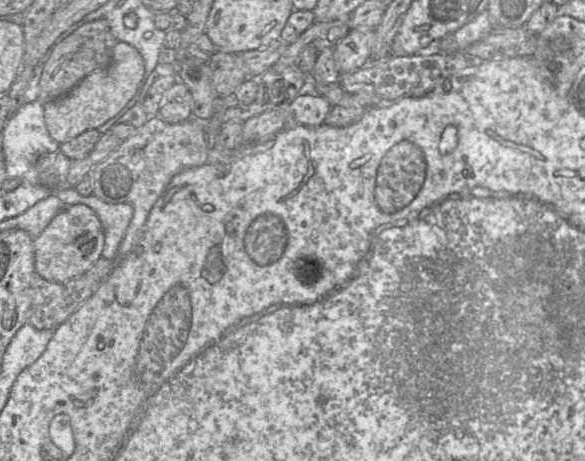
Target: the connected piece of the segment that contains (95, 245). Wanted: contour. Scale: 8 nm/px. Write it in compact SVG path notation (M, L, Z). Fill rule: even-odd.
M85 204L66 206L43 232L33 238L36 276L51 282L65 282L79 277L102 256L104 231L95 212Z

